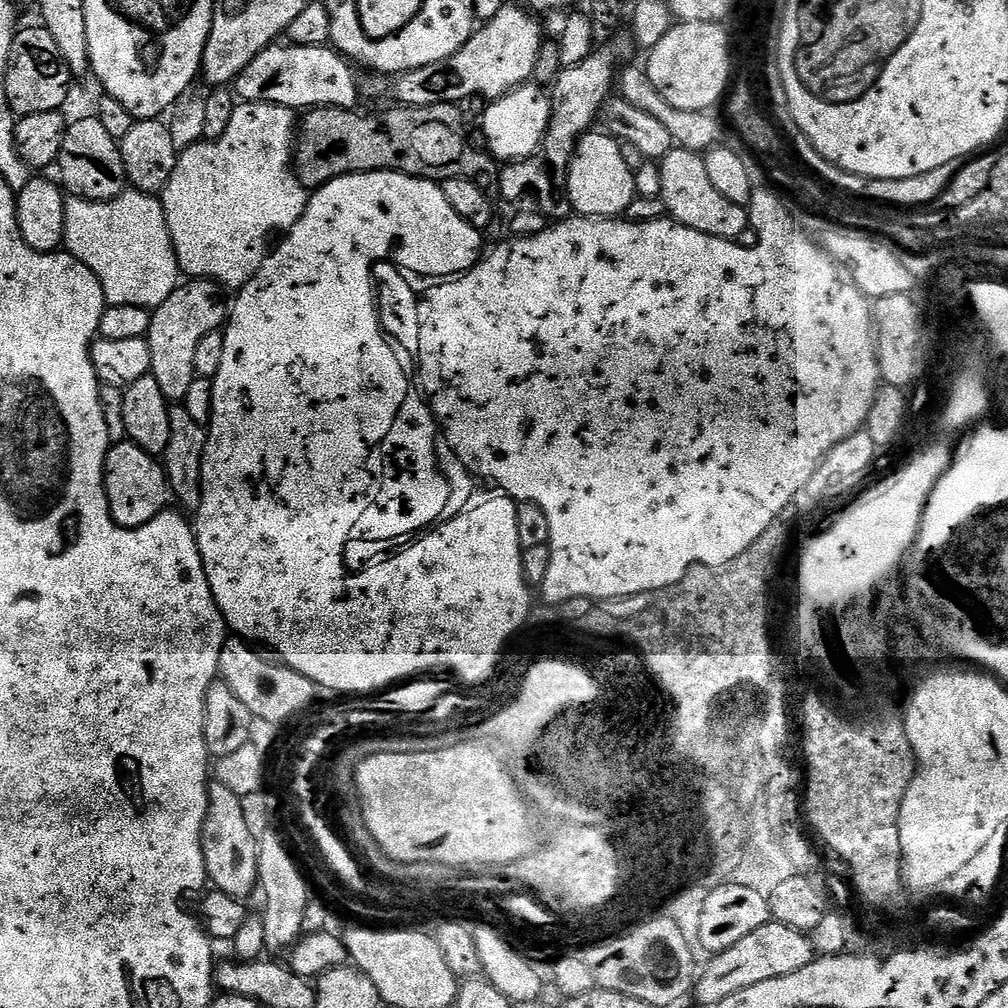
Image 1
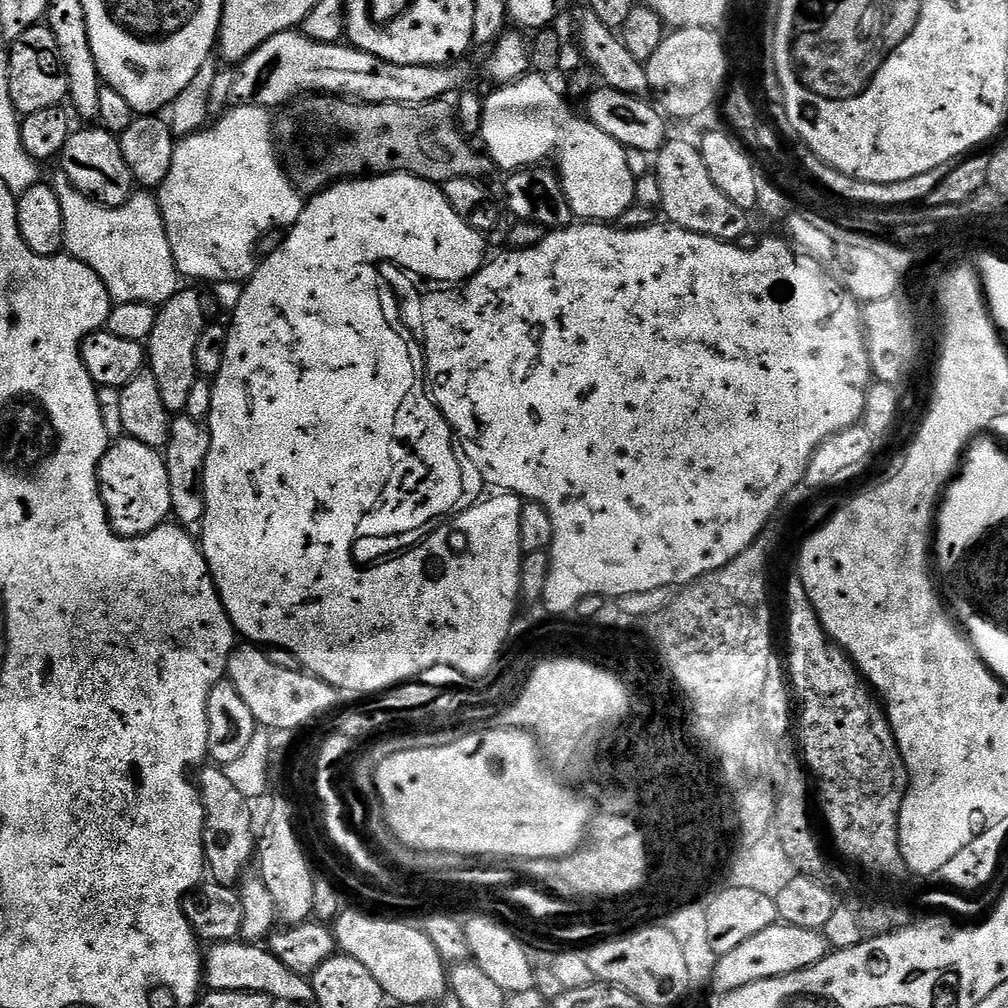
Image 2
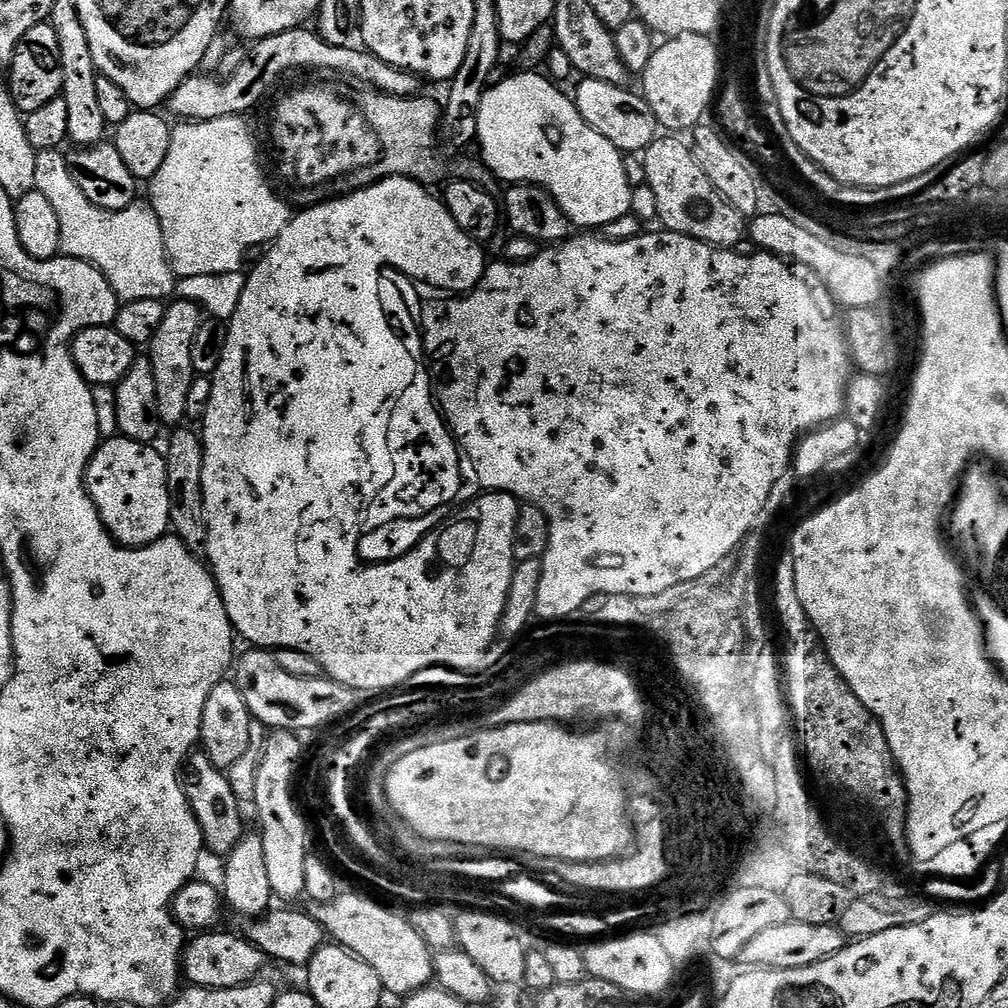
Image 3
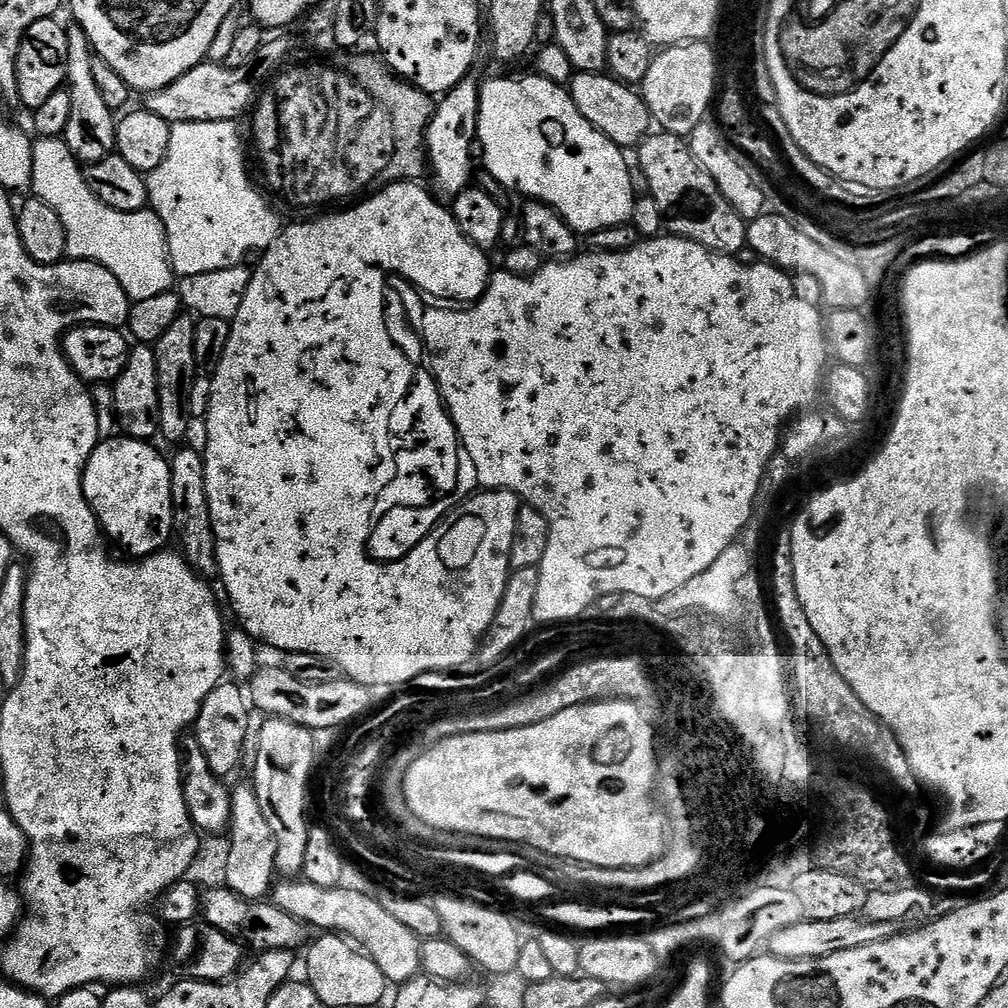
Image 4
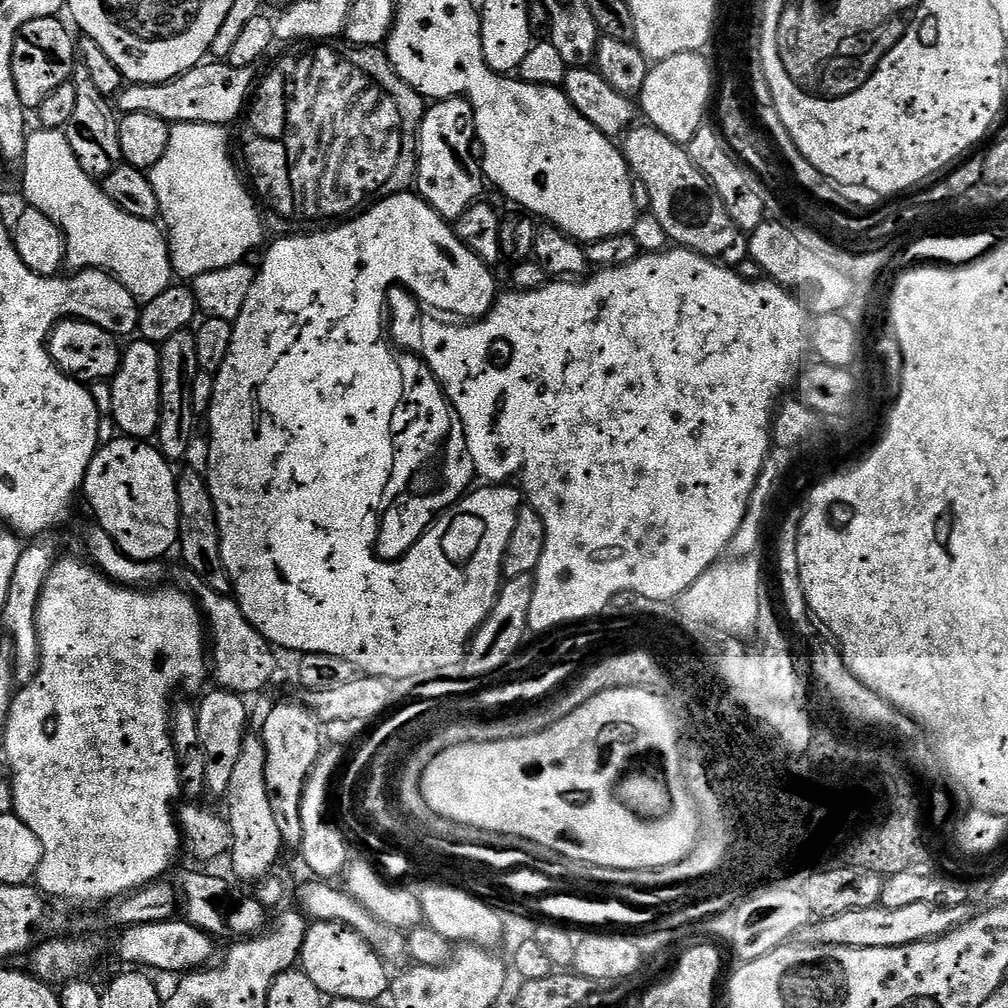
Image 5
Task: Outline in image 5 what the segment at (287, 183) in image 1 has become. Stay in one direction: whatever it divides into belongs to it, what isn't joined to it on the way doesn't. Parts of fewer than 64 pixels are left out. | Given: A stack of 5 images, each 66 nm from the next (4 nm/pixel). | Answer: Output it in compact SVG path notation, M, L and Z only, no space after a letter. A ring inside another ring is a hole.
M218 124L175 125L166 154L147 173L158 198L159 219L166 229L173 273L185 276L188 282L208 271L241 263L264 236L257 201L249 189L249 193L244 189L232 165L224 132L227 131Z

